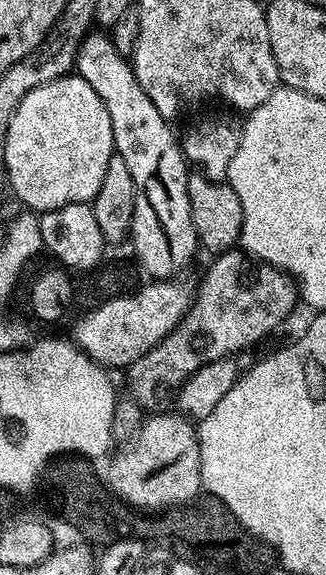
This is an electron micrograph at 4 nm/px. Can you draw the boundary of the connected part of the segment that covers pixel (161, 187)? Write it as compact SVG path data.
M89 32L75 57L78 77L91 85L93 92L101 96L101 104L109 112L109 124L113 124L115 153L129 164L129 173L135 185L135 207L129 235L129 246L135 249L134 261L151 280L166 280L184 273L183 270L195 258L200 249L199 237L193 228L193 216L189 208L189 162L184 157L180 139L171 131L172 123L153 108L153 100L145 96L145 88L137 84L135 70L130 61L111 43L107 32Z

